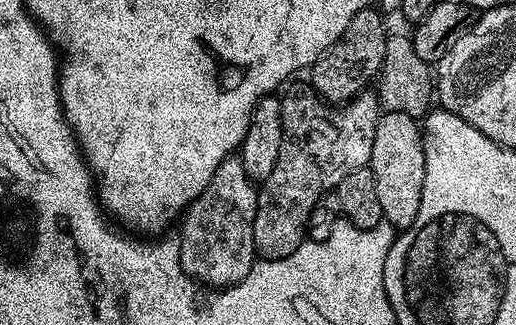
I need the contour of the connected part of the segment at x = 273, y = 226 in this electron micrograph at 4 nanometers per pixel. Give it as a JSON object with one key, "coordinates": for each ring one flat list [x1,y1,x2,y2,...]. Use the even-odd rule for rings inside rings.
{"coordinates":[[312,85,292,86,284,91,286,94,280,95,283,144,279,148,279,160,275,160,271,176,267,176,260,183,257,192,253,248,262,259,282,258,295,252,295,248,299,248,299,244,306,241,311,208,315,208,320,198,336,191,347,172,355,172,369,165,371,144,375,144,375,128,383,113,378,95,373,92,362,92,344,104,330,104]]}

